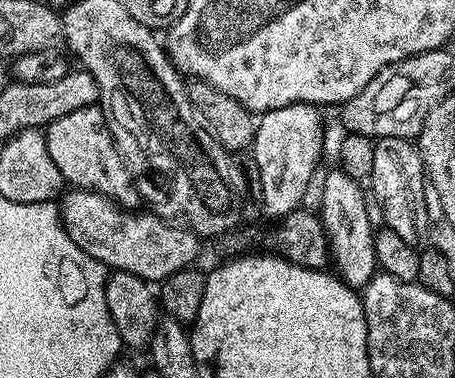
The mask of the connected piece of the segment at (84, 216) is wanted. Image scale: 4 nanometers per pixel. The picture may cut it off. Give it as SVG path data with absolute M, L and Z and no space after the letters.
M66 190L60 196L59 208L62 225L71 237L71 241L75 241L75 245L79 245L79 249L83 249L83 253L95 257L95 261L99 261L106 269L126 271L146 281L160 281L171 277L171 273L190 266L194 262L193 258L197 255L199 237L188 227L184 225L166 225L161 221L144 223L143 220L136 219L133 216L134 212L132 210L122 209L118 203L94 191Z

